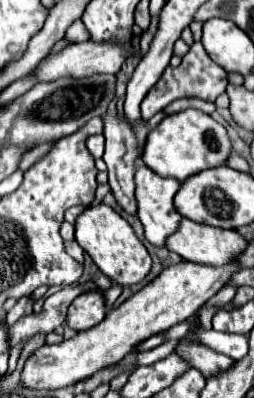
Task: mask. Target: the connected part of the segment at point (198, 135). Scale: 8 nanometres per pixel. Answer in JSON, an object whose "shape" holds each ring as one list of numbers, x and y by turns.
{"shape":[[184,110,172,116,166,116,150,134,142,152,144,164,154,170,160,176,176,178,178,182,184,182,186,178,208,170,224,166,234,152,232,140,228,138,222,124,218,124,212,116,200,112,200,110]]}

